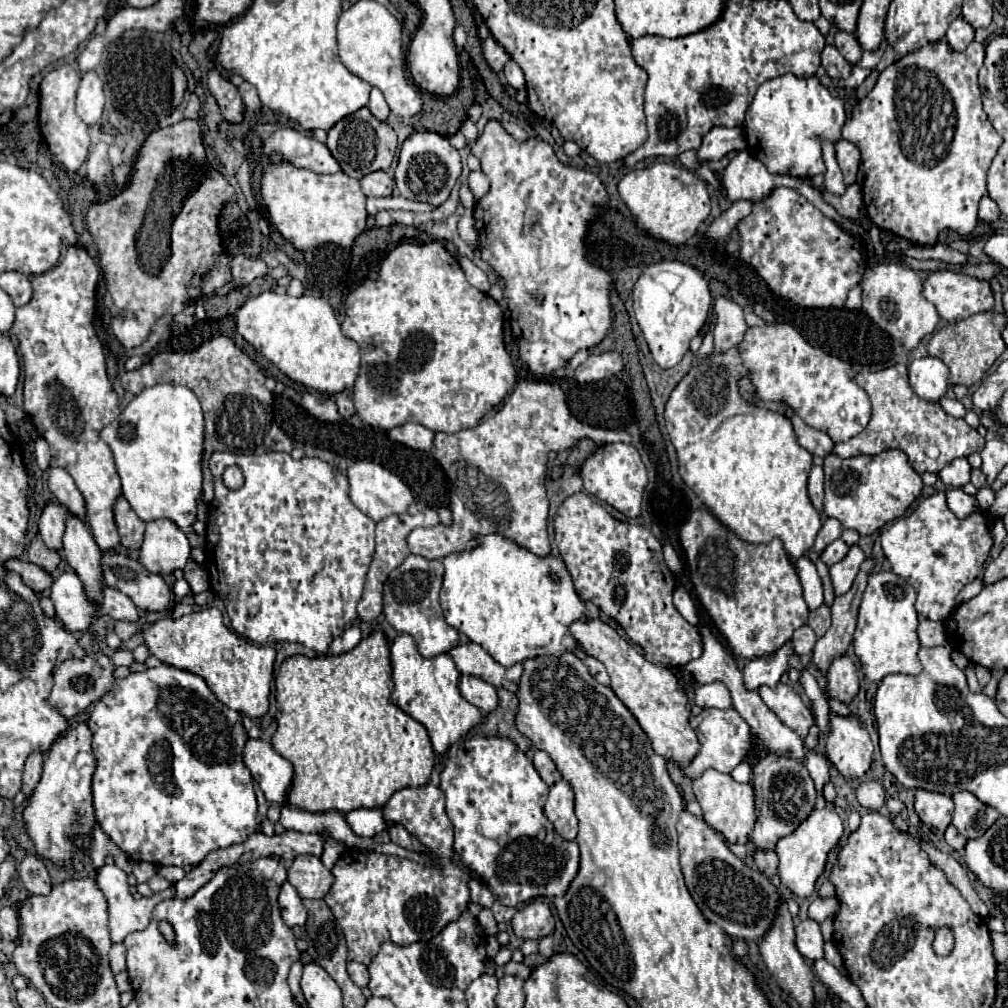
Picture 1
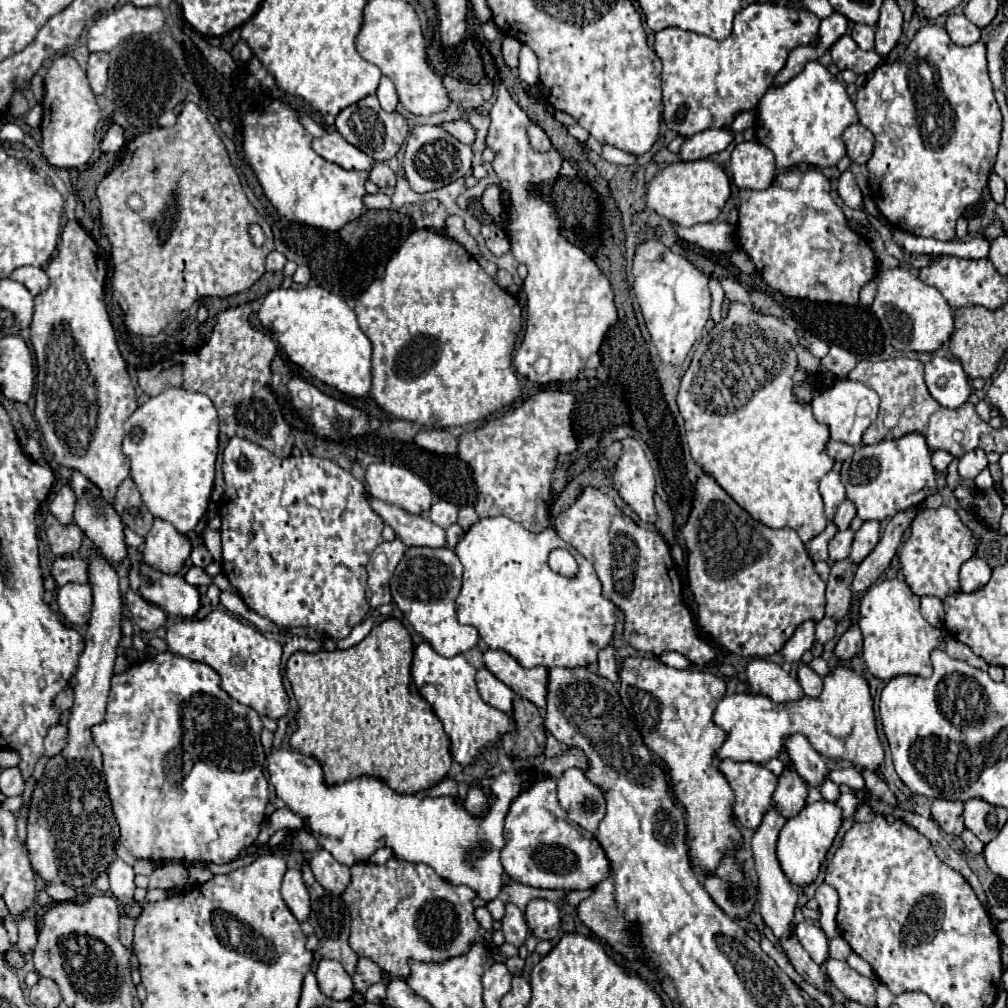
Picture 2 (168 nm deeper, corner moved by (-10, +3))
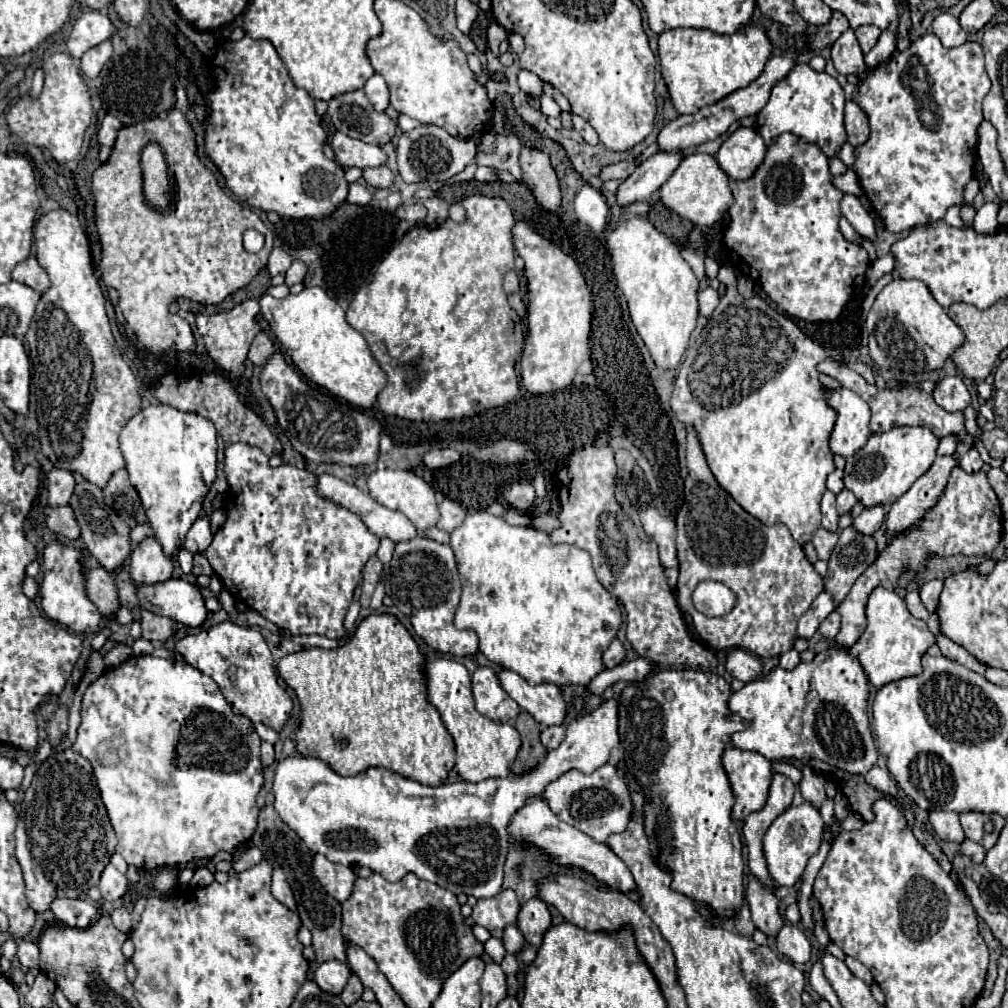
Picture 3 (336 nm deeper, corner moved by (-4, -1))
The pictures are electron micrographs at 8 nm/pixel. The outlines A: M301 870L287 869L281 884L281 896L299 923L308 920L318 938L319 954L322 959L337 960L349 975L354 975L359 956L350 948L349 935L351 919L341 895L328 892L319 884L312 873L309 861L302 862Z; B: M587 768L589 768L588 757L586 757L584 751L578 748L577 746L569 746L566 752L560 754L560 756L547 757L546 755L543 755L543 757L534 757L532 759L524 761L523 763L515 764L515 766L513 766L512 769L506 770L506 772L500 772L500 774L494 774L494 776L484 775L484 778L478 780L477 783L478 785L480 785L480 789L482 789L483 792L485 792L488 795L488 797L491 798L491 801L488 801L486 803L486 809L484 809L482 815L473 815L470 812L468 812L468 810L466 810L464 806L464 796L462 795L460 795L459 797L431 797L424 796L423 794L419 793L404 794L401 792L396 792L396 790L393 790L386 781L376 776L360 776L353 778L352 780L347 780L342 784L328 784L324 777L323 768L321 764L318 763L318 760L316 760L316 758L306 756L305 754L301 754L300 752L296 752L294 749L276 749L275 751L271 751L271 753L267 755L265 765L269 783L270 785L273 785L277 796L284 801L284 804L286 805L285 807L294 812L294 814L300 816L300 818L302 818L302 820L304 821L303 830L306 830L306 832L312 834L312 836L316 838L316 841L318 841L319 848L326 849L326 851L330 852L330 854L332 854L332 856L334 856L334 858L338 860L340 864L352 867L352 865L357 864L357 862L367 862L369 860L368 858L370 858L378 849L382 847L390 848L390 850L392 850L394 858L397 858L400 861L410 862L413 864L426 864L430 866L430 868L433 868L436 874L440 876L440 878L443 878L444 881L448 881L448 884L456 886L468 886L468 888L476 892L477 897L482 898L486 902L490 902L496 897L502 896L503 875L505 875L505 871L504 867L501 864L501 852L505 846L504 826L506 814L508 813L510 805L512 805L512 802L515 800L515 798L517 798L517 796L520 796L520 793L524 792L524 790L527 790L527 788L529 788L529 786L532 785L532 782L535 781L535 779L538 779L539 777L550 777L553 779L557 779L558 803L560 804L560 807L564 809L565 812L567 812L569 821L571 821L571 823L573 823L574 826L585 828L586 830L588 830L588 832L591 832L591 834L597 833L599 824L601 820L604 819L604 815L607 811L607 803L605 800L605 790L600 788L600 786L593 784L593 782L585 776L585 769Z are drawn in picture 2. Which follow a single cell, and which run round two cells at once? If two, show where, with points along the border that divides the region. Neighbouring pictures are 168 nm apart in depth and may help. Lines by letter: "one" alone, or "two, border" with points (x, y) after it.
A: two, border (301, 870), (301, 878), (307, 890), (310, 904), (307, 919)
B: two, border (584, 770), (581, 767), (572, 766), (556, 778)

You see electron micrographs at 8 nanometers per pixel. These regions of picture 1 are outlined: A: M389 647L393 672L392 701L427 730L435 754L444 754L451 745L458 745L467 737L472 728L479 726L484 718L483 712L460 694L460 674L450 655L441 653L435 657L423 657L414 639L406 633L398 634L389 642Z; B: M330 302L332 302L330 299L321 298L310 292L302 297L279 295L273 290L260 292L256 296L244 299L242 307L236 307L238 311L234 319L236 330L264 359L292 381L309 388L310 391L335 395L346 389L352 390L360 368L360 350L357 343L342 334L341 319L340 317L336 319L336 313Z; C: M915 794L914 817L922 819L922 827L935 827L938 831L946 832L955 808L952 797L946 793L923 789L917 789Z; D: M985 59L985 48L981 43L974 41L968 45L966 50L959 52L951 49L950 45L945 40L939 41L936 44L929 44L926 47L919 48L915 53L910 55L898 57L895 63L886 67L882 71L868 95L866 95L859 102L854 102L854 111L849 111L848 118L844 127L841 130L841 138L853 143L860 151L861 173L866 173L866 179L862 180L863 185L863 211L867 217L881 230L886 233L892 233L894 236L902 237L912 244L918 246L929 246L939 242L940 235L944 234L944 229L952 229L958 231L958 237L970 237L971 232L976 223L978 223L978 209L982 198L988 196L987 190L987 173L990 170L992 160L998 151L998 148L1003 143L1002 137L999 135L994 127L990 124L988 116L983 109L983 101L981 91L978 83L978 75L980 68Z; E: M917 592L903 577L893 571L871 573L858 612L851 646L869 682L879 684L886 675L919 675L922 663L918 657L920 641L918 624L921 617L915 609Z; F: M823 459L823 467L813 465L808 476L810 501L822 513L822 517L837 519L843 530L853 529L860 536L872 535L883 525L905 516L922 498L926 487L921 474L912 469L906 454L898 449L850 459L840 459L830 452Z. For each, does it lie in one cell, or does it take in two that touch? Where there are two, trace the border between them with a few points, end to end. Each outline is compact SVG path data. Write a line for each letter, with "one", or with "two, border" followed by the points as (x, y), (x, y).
A: one
B: one
C: one
D: one
E: one
F: two, border (823, 467), (823, 490), (822, 512)

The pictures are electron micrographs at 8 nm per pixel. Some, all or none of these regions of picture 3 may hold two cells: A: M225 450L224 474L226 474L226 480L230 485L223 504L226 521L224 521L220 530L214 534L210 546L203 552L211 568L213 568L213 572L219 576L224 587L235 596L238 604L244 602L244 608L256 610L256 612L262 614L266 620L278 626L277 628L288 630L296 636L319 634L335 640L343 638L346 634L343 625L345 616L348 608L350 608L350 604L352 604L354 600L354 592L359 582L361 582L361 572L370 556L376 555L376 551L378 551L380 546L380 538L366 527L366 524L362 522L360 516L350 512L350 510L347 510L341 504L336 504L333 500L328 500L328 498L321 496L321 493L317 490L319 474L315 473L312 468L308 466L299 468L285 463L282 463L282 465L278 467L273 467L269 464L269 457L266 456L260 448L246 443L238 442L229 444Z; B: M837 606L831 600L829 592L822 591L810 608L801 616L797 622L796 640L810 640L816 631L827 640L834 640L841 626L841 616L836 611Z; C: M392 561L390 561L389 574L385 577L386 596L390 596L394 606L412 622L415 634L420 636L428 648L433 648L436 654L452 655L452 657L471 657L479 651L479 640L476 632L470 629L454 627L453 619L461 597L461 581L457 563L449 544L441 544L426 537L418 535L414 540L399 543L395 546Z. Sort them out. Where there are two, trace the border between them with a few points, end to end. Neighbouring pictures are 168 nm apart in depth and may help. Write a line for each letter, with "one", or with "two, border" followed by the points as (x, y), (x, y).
A: one
B: two, border (835, 609), (819, 624), (817, 630)
C: one

